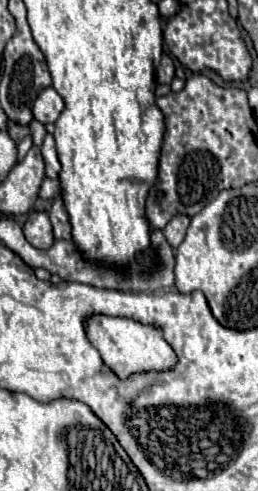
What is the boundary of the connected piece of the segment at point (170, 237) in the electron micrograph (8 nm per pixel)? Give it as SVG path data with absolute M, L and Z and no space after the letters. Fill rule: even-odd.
M178 214L178 216L174 216L174 218L166 224L164 236L166 236L166 240L170 242L172 248L178 248L178 246L180 246L182 238L186 236L188 224L190 224L190 218L188 218L186 214Z

